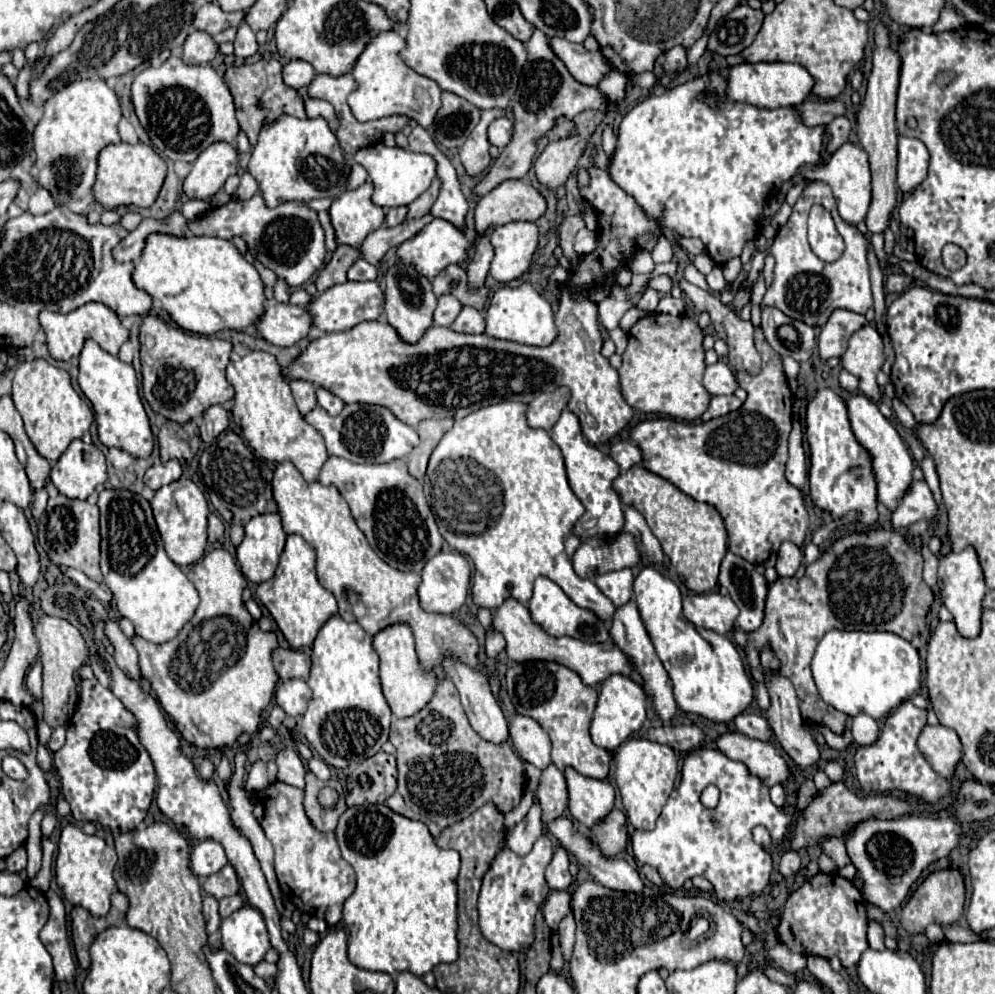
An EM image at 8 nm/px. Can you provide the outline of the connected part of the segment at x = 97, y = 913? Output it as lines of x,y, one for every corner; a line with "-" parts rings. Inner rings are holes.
69,824
63,828
59,840
59,854
55,864
55,880
67,902
83,906
91,916
101,918
109,912
109,896
115,888
113,868
117,862
115,850
111,850
99,836
89,836
81,828

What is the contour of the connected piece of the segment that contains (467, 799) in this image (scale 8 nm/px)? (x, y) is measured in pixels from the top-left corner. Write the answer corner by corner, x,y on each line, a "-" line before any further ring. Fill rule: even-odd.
443,678
437,684
433,698
423,710
403,720
393,718
389,742
397,750
399,788
387,800
387,806
411,820
415,820
415,814
417,814
417,818
427,824
433,838
439,838
439,834
445,828
453,826
455,822
461,822
477,808
481,808
485,802
493,802
499,810
509,812
519,804
523,796
523,788
525,788
523,760
513,752
513,748
507,742
497,746
479,738
479,734
471,728
467,714
459,702
459,692
455,690
455,684
449,678

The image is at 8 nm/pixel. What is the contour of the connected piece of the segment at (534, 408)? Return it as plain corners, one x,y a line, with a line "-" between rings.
561,386
555,392
537,396
529,404
529,410
527,410
529,426
543,428
549,432
555,426
555,422
559,420
559,414
567,408
569,398
571,398
571,390
567,390
567,386

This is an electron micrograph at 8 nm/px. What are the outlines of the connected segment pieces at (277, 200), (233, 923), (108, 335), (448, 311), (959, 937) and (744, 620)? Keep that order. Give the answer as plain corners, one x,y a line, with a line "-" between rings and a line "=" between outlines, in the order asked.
283,114
261,130
247,170
257,180
267,206
275,208
283,202
337,198
349,182
351,162
345,158
337,136
325,118
299,120
=
243,906
221,922
223,948
243,964
255,966
271,948
263,916
253,906
=
89,302
69,314
59,314
59,312
47,312
43,310
39,314
39,322
47,334
47,348
49,348
49,354
55,358
55,360
71,360
75,356
81,354
83,350
83,344
85,340
95,340
105,352
109,354
117,354
119,348
129,340
129,330
121,326
119,322
119,316
107,308
105,304
99,304
99,302
=
451,294
441,296
437,310
435,310
435,324
451,326
451,322
459,316
459,310
461,310
461,302
455,296
451,296
=
955,924
943,926
943,932
945,932
945,938
949,942
975,942
975,940
979,940
969,928
961,928
961,926
955,926
=
727,552
721,562
719,584
729,590
731,600
739,606
737,624
745,630
757,630
763,622
763,606
767,596
767,580
751,562

